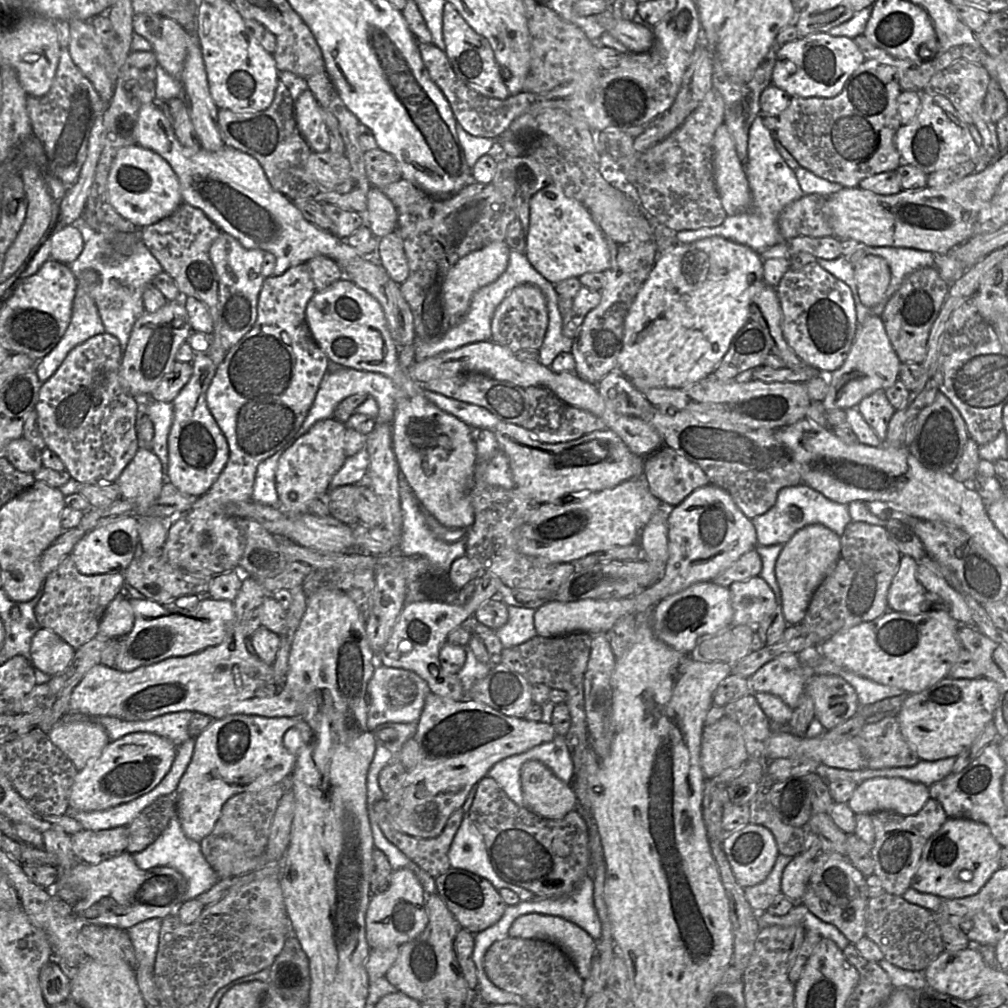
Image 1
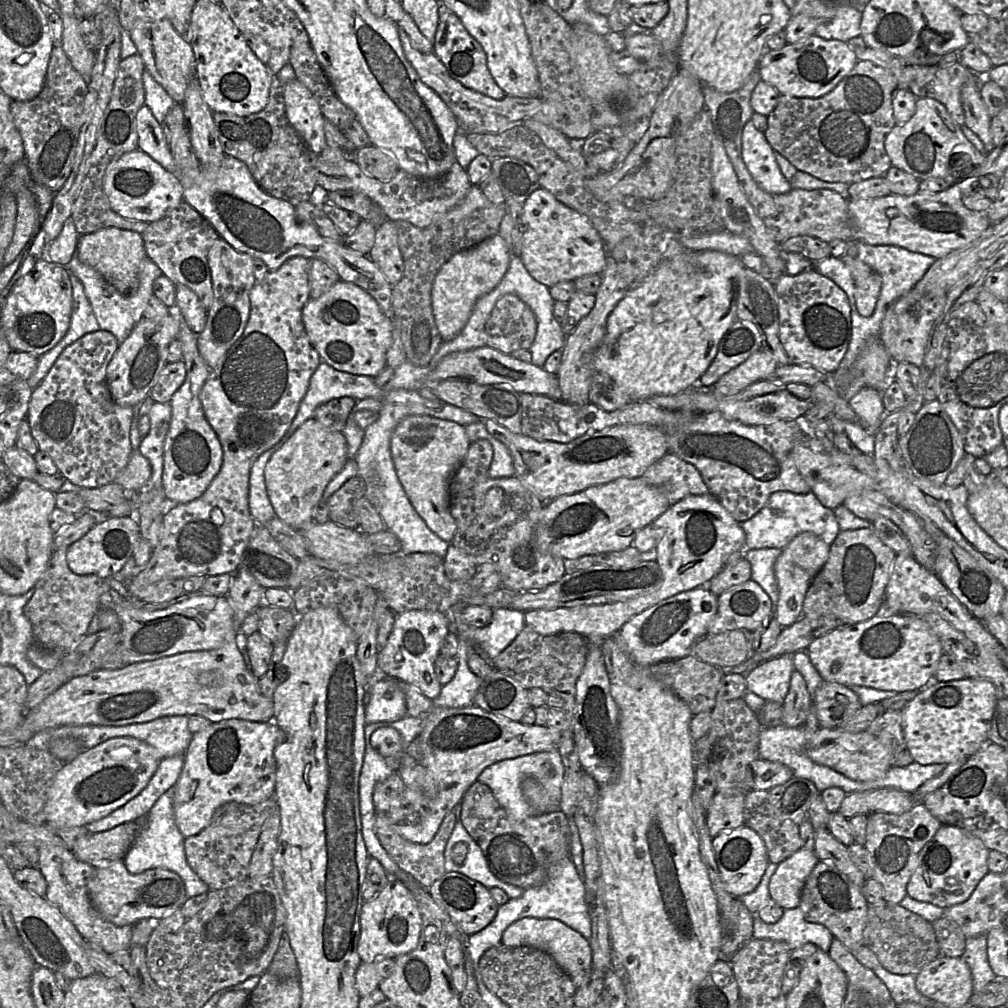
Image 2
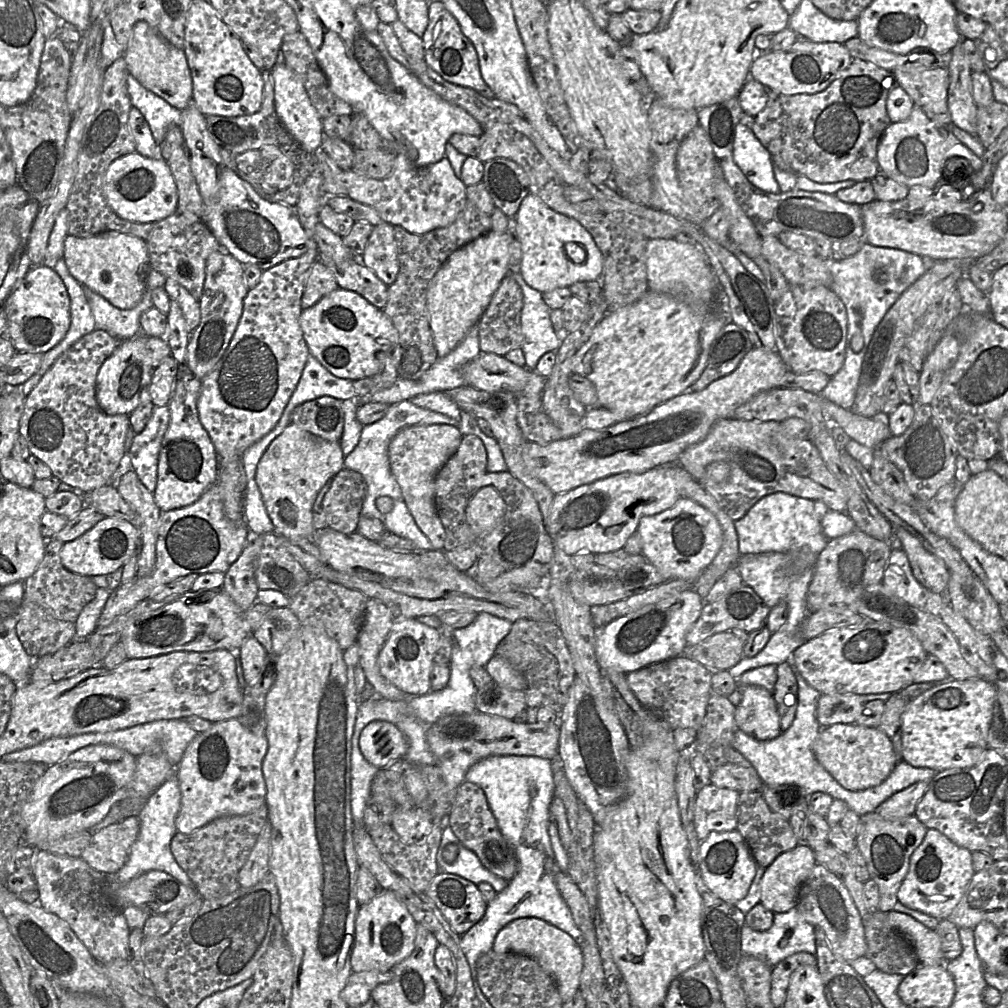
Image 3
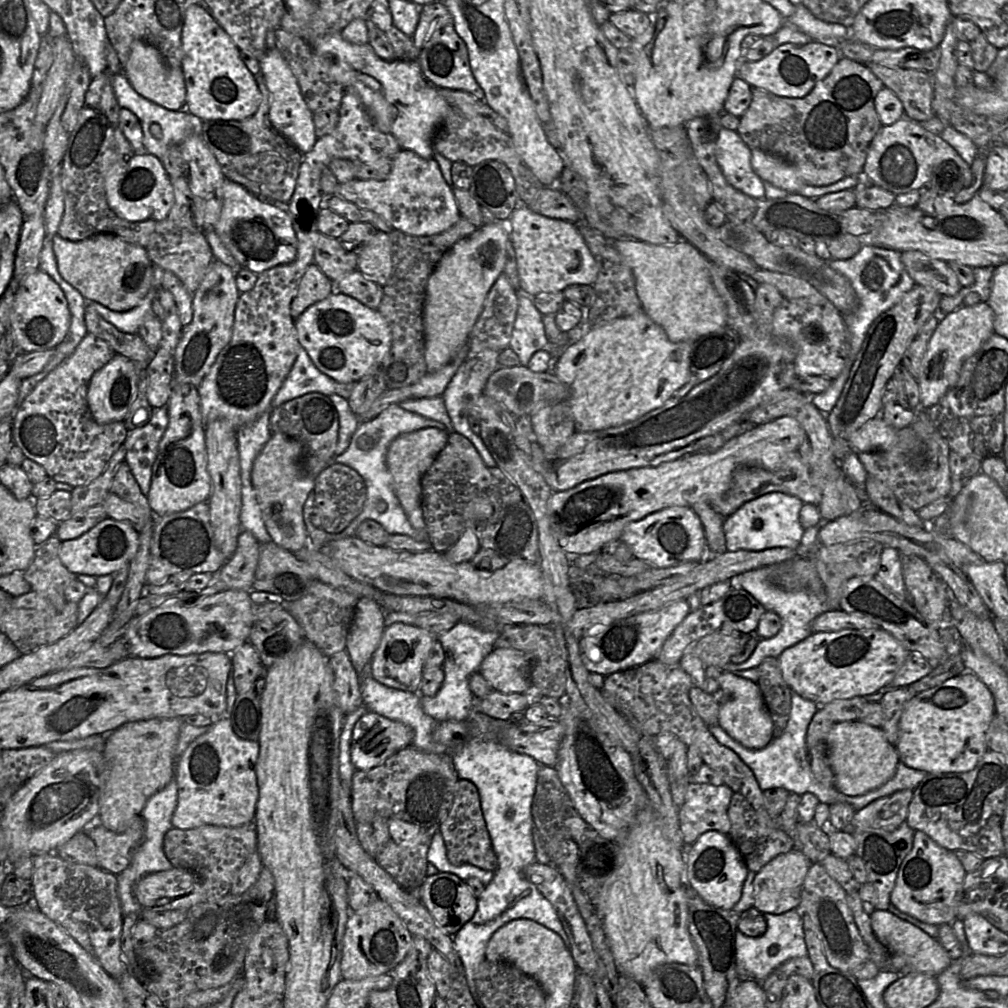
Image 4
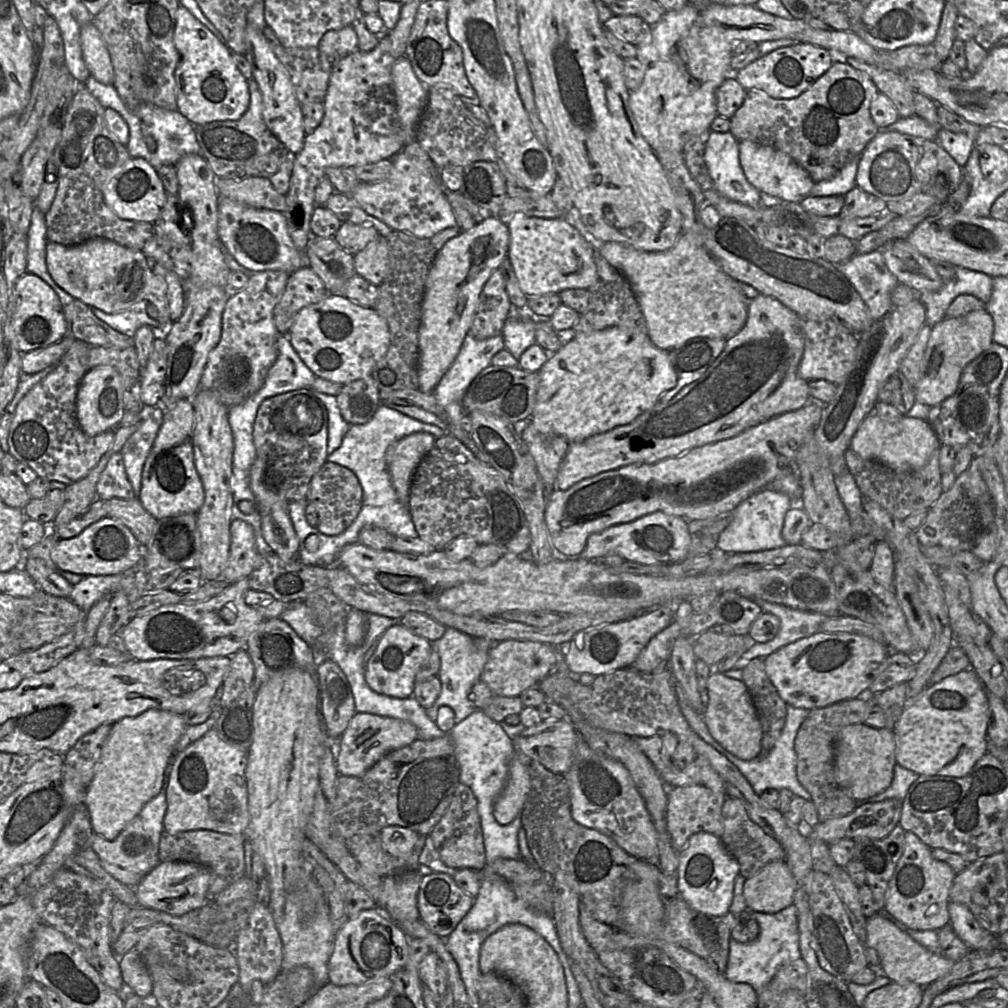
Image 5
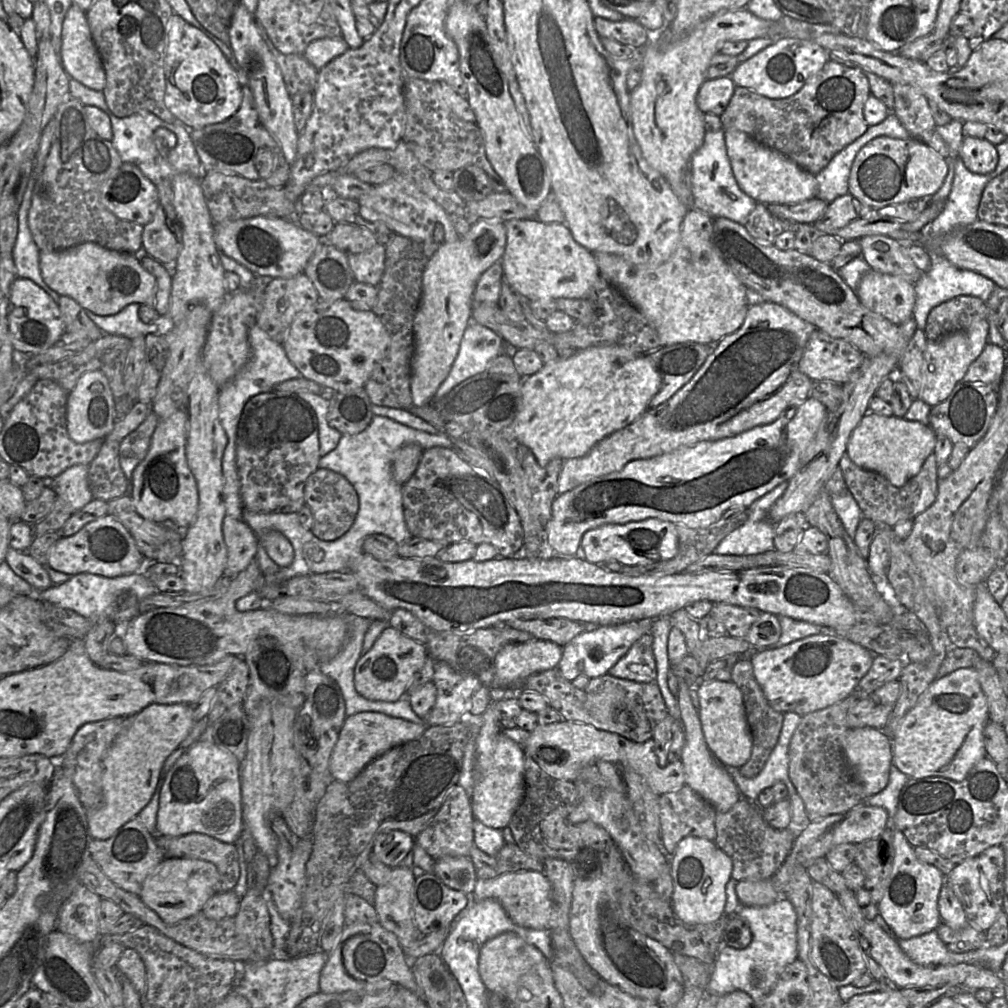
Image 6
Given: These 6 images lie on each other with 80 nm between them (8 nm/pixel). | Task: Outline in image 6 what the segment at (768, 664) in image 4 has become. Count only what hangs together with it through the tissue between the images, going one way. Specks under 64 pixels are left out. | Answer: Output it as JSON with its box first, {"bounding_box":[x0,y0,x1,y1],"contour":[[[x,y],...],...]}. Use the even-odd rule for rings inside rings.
{"bounding_box":[730,658,784,778],"contour":[[[748,658],[740,659],[733,665],[730,681],[734,682],[742,692],[746,719],[753,739],[751,756],[745,764],[739,767],[739,771],[742,776],[752,778],[762,770],[779,739],[784,713],[773,709],[768,702],[754,676],[753,666]]]}

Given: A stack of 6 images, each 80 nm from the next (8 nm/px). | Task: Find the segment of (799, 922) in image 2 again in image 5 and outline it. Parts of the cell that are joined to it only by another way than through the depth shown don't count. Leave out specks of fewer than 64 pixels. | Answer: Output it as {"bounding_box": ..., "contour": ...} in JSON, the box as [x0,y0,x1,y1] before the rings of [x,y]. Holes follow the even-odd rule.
{"bounding_box":[723,904,801,992],"contour":[[[793,904],[776,913],[751,912],[759,924],[759,935],[748,943],[741,943],[731,938],[728,964],[723,975],[733,982],[748,983],[759,992],[780,968],[801,958],[798,912]]]}

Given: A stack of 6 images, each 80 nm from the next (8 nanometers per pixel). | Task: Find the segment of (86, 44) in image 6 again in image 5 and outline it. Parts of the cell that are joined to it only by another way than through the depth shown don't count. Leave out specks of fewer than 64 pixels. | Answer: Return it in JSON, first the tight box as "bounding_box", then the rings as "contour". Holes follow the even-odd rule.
{"bounding_box":[80,22,114,84],"contour":[[[89,22],[81,27],[80,43],[83,59],[91,77],[101,84],[113,84],[114,68],[111,57],[93,23]]]}

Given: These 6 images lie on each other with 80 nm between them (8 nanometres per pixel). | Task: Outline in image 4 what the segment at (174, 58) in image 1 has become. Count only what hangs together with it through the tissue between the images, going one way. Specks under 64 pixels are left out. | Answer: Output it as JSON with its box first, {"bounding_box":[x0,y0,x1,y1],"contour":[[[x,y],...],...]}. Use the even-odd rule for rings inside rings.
{"bounding_box":[123,40,186,110],"contour":[[[135,40],[123,73],[134,90],[144,98],[170,110],[186,110],[186,86],[181,66],[171,66],[167,58],[154,46]]]}

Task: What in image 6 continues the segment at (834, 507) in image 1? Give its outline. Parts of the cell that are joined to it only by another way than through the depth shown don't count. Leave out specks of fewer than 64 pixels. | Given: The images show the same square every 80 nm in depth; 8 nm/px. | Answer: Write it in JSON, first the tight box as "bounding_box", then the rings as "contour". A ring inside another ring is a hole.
{"bounding_box":[715,481,788,555],"contour":[[[784,481],[755,500],[748,508],[748,518],[727,535],[715,548],[719,555],[755,555],[774,549],[776,523],[769,518],[773,504],[782,496],[788,482]]]}

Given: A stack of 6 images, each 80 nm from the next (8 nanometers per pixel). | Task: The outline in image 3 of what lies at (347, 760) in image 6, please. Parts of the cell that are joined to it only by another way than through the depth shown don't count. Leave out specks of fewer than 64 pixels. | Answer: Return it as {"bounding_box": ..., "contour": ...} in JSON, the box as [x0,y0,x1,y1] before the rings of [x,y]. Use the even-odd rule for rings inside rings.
{"bounding_box":[358,720,408,769],"contour":[[[383,720],[367,724],[358,744],[364,758],[379,769],[404,758],[408,750],[407,739],[400,728]]]}

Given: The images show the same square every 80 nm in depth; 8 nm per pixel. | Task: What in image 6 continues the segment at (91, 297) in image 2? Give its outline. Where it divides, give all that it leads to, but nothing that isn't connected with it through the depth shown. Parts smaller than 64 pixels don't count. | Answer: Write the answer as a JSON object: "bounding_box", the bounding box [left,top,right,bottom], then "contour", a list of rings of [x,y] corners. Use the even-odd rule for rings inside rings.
{"bounding_box":[86,303,160,339],"contour":[[[131,303],[120,312],[113,315],[101,316],[86,310],[87,316],[105,333],[134,339],[148,333],[160,335],[159,325],[155,322],[144,323],[138,316],[141,304]]]}

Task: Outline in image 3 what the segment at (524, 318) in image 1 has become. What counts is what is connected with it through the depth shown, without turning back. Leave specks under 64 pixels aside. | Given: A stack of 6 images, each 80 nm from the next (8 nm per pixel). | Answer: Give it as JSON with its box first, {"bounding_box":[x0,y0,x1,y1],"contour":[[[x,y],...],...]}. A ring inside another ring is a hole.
{"bounding_box":[478,275,524,356],"contour":[[[506,275],[478,321],[481,353],[493,353],[504,356],[512,349],[521,348],[524,342],[524,335],[521,329],[522,302],[520,287],[512,275]]]}

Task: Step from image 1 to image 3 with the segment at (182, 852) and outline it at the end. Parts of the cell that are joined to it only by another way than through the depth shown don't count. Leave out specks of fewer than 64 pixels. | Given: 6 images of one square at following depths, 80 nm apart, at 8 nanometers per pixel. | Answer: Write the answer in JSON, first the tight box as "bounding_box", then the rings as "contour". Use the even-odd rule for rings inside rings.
{"bounding_box":[115,767,195,887],"contour":[[[174,767],[174,775],[152,792],[138,814],[140,819],[139,834],[130,849],[127,861],[115,874],[115,882],[119,886],[150,870],[160,870],[174,876],[186,886],[195,887],[193,881],[179,866],[171,852],[171,841],[178,832],[175,820],[180,807],[181,792]]]}

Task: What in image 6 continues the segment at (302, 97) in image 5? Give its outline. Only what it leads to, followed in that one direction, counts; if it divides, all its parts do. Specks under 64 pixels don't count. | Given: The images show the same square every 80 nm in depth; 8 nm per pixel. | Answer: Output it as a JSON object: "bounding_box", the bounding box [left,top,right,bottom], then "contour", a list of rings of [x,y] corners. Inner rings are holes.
{"bounding_box":[259,25,319,96],"contour":[[[259,25],[259,32],[281,71],[288,93],[291,96],[313,93],[319,70],[303,54],[283,54],[278,51],[261,25]]]}

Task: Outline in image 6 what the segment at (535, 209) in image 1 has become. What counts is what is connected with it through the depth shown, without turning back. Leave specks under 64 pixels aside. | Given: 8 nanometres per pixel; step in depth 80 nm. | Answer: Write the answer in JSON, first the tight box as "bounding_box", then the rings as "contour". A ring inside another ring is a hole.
{"bounding_box":[501,217,599,301],"contour":[[[534,217],[504,224],[507,243],[501,264],[506,282],[518,295],[529,301],[587,298],[599,278],[595,256],[574,240],[565,221],[544,223]]]}

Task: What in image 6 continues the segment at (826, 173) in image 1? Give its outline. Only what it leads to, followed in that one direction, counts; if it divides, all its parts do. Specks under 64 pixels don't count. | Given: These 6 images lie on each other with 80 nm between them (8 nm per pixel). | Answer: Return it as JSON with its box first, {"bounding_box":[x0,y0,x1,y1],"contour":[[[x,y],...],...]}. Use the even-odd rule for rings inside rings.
{"bounding_box":[719,61,869,176],"contour":[[[828,61],[797,93],[788,98],[770,99],[751,89],[736,87],[719,117],[722,130],[744,132],[763,145],[785,154],[815,176],[838,152],[867,131],[869,125],[863,111],[869,96],[869,79],[860,68]]]}

